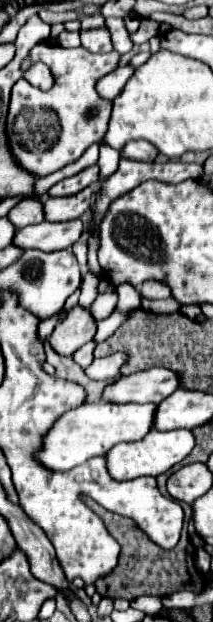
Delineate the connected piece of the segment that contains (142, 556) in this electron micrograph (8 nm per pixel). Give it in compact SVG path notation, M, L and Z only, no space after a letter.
M91 507L105 523L107 531L115 537L115 541L121 545L121 555L119 555L119 565L111 575L97 579L95 589L101 597L109 599L127 599L133 601L139 595L157 595L157 597L167 597L173 591L185 589L189 583L193 585L193 575L197 573L195 567L195 547L191 547L189 535L183 533L179 545L171 551L165 551L161 547L155 547L155 543L149 543L147 535L137 533L135 525L125 525L125 517L107 513L103 507Z

